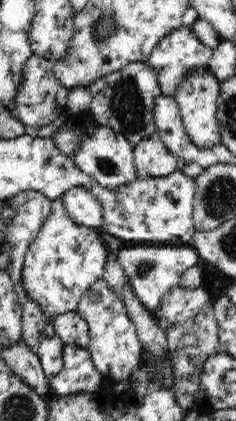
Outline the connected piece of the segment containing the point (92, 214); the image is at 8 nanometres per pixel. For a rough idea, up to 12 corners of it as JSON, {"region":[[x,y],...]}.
{"region":[[88,188],[60,198],[74,223],[100,230],[103,208]]}

